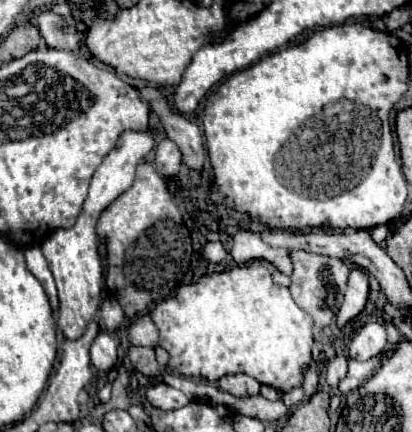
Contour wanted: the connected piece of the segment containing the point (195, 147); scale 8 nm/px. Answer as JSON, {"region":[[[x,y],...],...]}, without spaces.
{"region":[[[140,87],[138,95],[150,107],[150,111],[158,115],[160,123],[164,125],[166,135],[182,151],[184,163],[190,169],[202,173],[206,153],[204,153],[204,143],[202,143],[202,135],[200,135],[198,127],[194,123],[190,123],[188,119],[184,119],[180,113],[176,113],[172,103],[156,87]]]}

